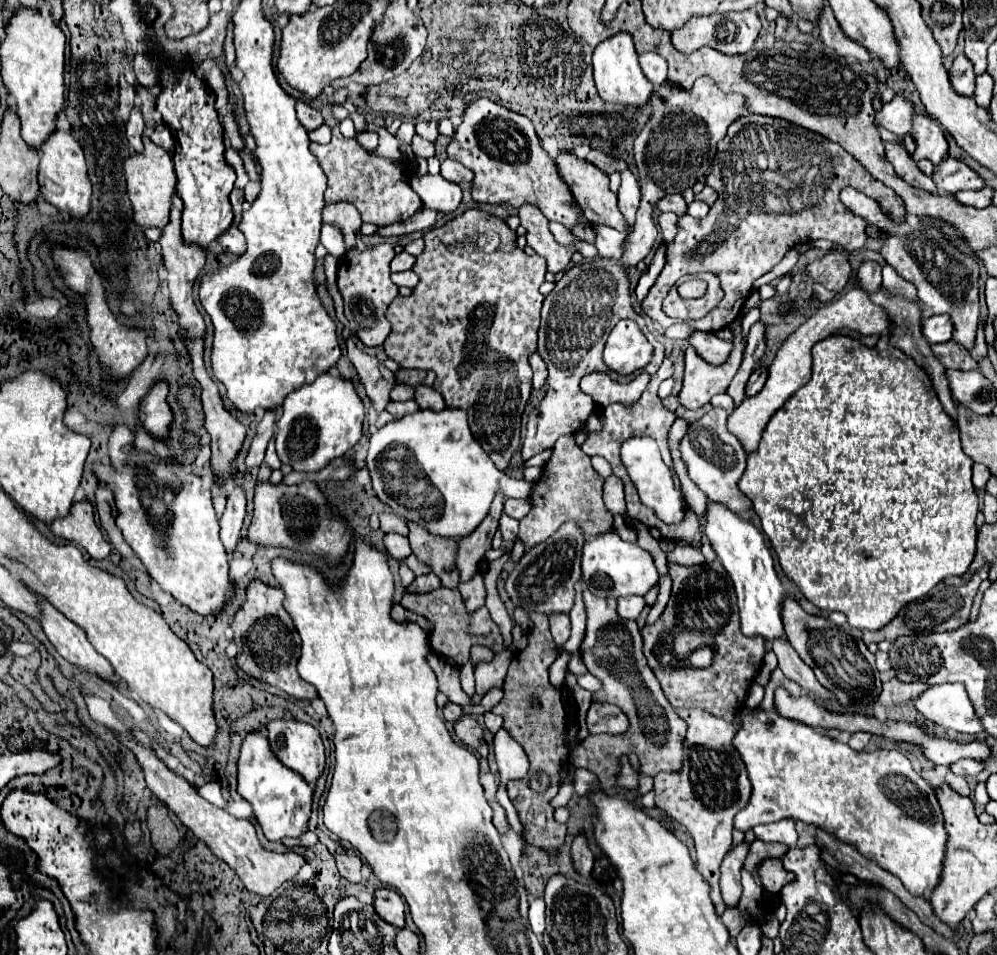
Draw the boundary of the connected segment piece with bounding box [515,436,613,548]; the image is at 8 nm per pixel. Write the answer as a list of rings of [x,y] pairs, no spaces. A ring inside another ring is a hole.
[[[561,436],[561,440],[555,442],[553,454],[543,466],[543,476],[533,482],[529,500],[531,500],[531,512],[521,518],[521,526],[515,540],[521,540],[527,548],[537,546],[539,542],[547,540],[557,528],[567,522],[575,520],[581,532],[585,534],[585,540],[593,540],[597,534],[609,532],[613,528],[613,516],[603,506],[603,478],[593,470],[591,458],[581,452],[581,448],[575,444],[573,436]]]

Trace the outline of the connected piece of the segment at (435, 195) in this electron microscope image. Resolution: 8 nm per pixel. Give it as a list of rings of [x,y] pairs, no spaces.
[[[413,174],[413,180],[409,180],[409,184],[413,184],[413,190],[421,198],[423,206],[429,210],[449,214],[461,202],[461,188],[457,184],[445,180],[443,176]]]

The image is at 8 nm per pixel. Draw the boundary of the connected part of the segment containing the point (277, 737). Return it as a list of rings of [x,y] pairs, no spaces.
[[[275,720],[267,724],[271,752],[283,766],[301,774],[309,784],[317,782],[325,768],[325,748],[319,732],[305,722]]]

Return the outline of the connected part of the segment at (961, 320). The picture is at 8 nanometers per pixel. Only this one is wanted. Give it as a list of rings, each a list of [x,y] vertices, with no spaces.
[[[845,188],[841,192],[841,202],[849,206],[855,214],[869,220],[869,224],[879,226],[887,236],[883,238],[881,254],[891,264],[897,274],[917,286],[917,296],[925,308],[933,314],[947,314],[953,320],[953,338],[965,350],[975,346],[975,332],[979,324],[979,298],[977,298],[977,278],[979,278],[979,262],[973,256],[961,254],[951,248],[951,242],[939,234],[939,228],[931,220],[915,220],[893,224],[887,216],[883,216],[877,208],[875,200],[869,200],[861,192],[853,188]]]

